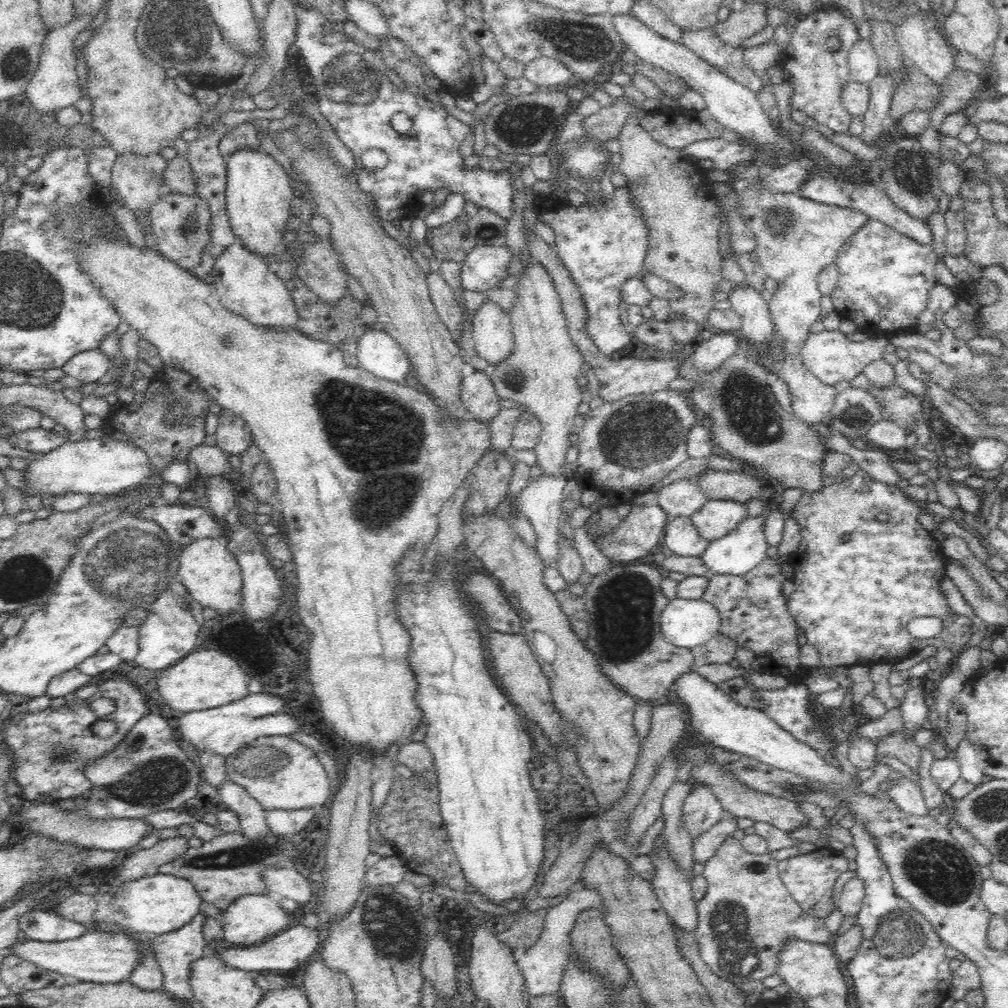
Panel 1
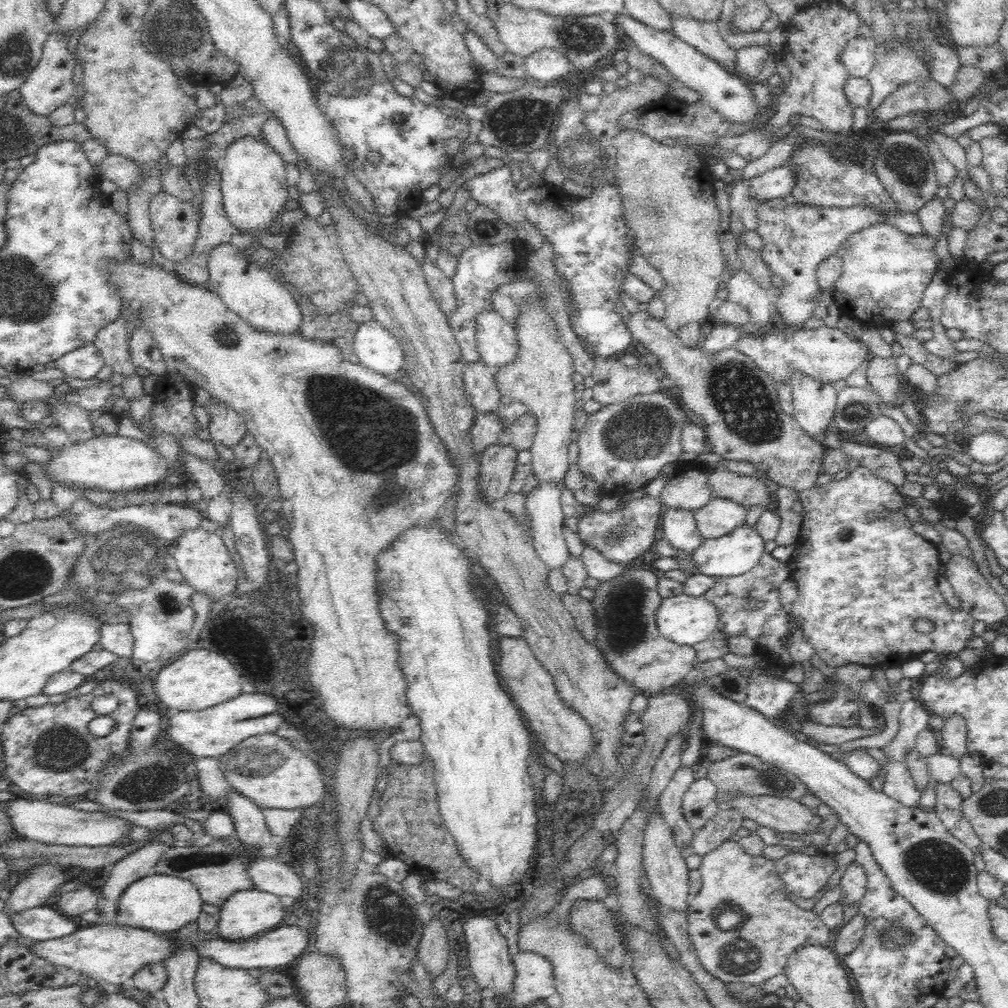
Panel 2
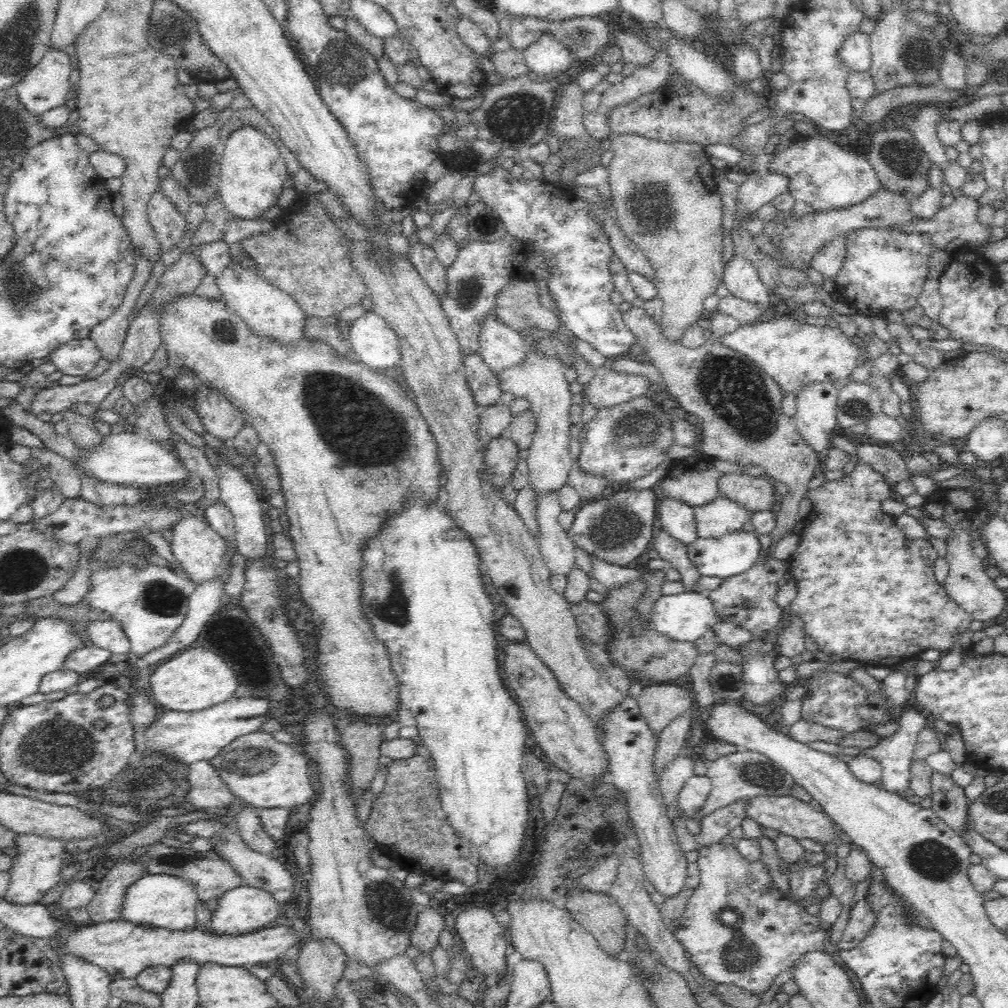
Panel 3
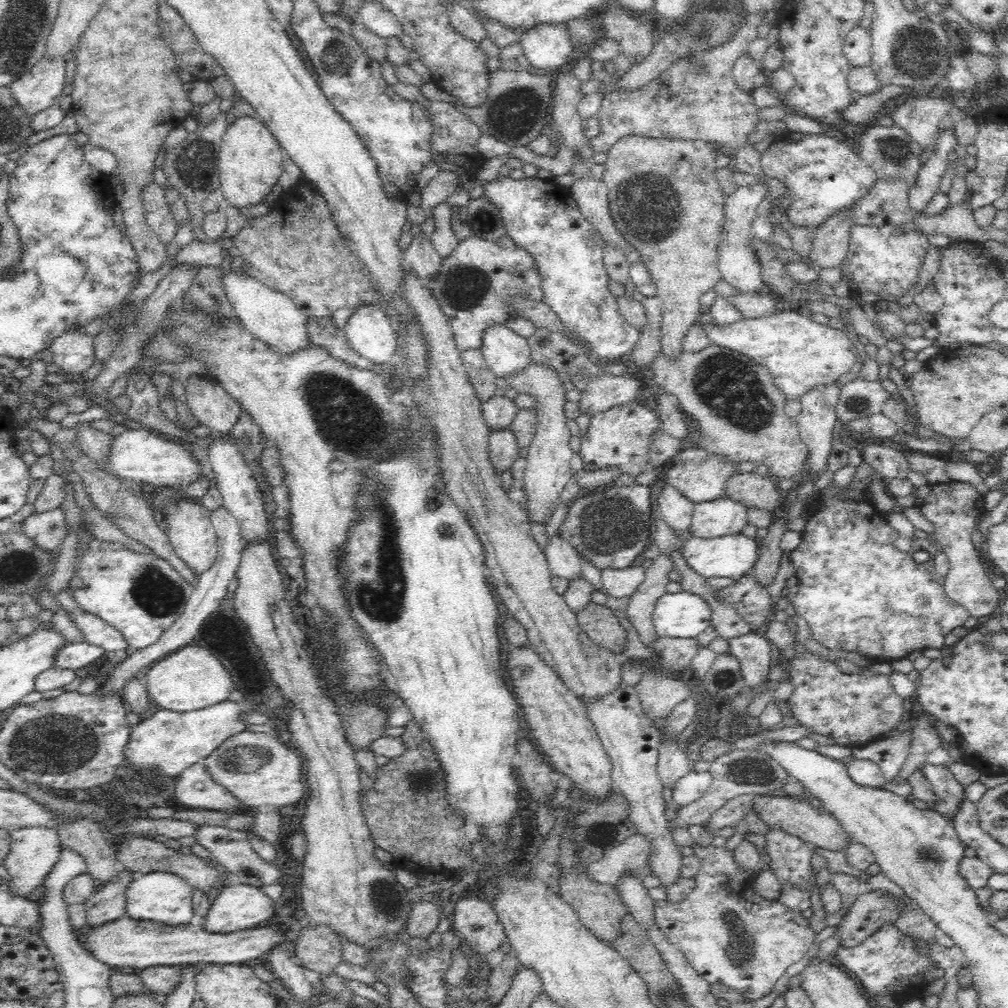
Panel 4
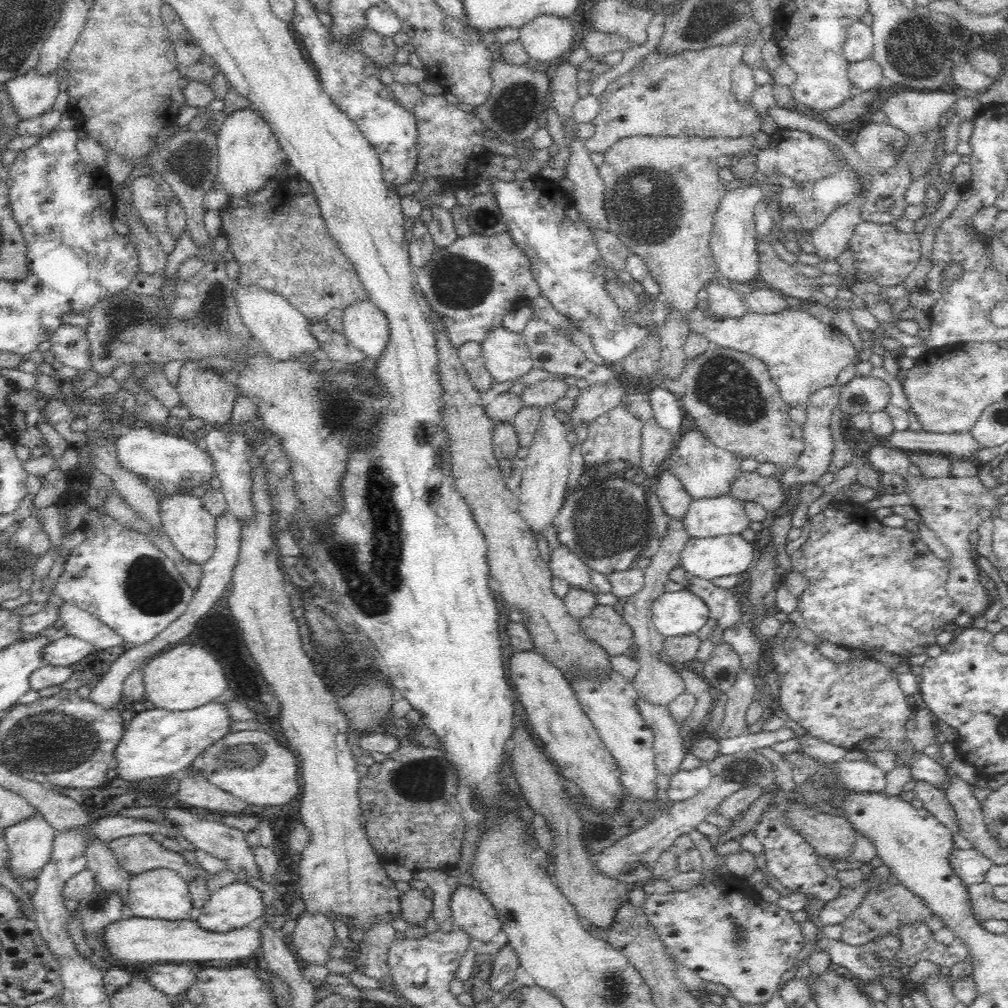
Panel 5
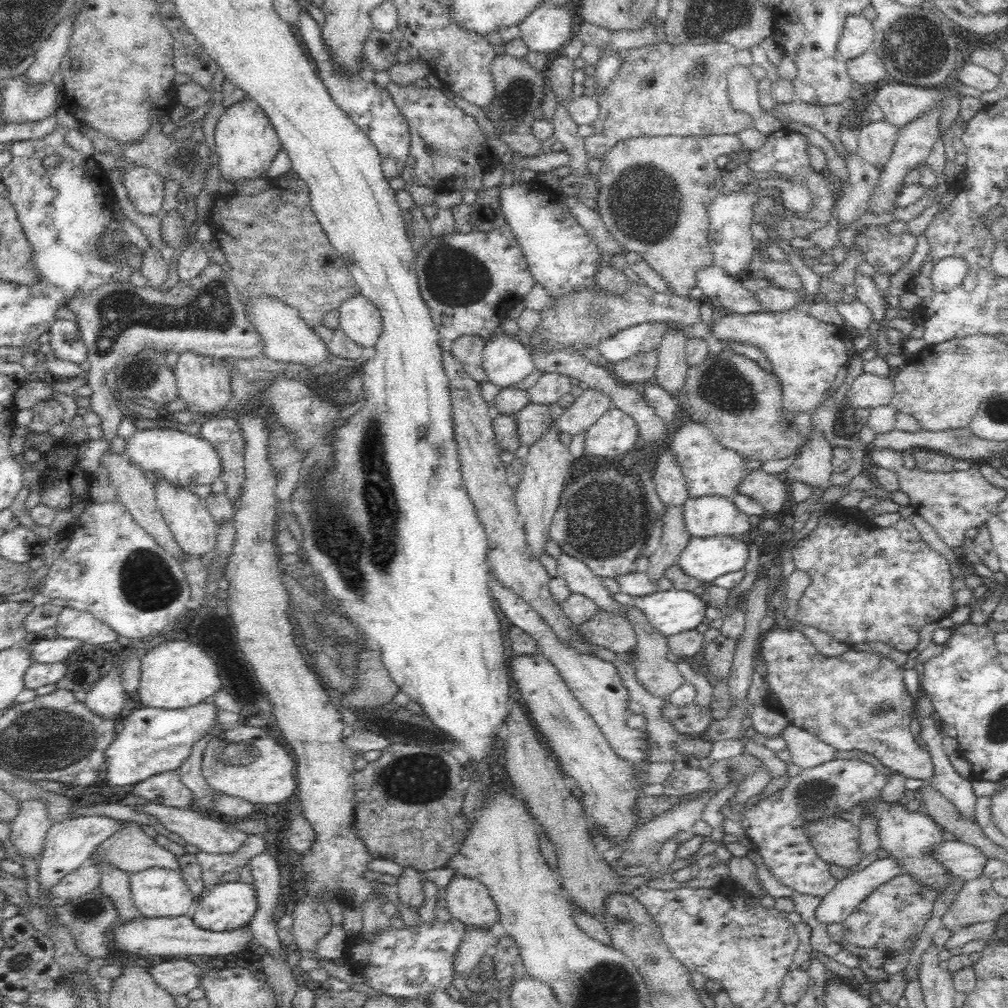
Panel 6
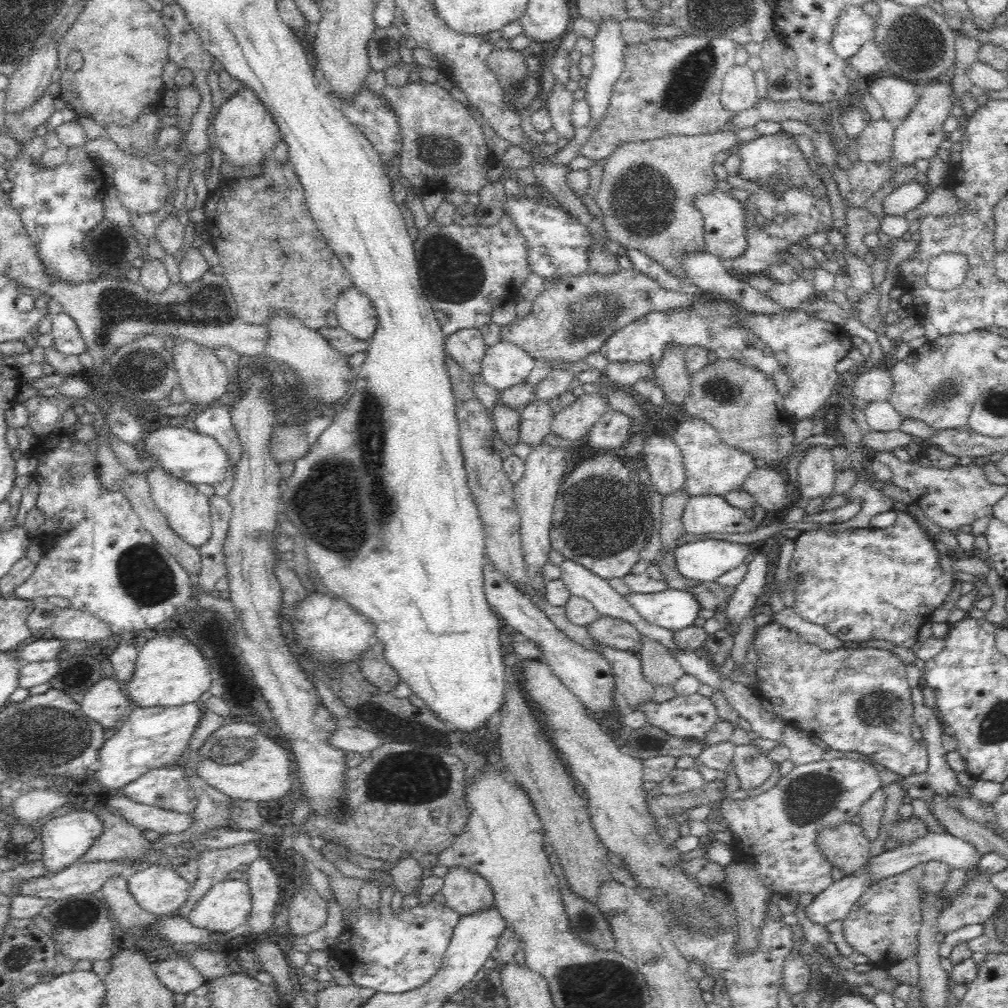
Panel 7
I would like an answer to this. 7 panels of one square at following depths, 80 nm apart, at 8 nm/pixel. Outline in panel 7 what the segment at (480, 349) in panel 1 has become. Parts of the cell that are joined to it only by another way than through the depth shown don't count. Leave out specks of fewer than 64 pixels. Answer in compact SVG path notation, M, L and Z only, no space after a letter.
M500 340L487 346L481 362L481 378L494 390L502 392L511 386L526 383L536 359L513 342Z

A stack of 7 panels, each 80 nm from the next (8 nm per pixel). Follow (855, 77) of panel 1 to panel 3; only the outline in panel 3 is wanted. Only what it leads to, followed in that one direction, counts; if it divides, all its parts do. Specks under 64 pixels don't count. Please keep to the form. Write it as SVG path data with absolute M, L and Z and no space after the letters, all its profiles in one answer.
M861 31L851 34L838 52L838 57L848 67L848 72L869 72L871 67L871 37Z

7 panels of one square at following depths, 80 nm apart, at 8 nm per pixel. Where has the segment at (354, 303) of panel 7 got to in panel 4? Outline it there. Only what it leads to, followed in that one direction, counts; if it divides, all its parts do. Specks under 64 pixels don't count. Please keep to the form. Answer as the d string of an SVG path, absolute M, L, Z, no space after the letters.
M374 304L358 307L344 329L350 348L370 364L395 362L399 334L380 307Z

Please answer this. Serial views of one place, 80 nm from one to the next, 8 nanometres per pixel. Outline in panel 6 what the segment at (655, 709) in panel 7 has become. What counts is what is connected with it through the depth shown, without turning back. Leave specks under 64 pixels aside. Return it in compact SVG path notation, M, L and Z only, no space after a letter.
M669 701L662 710L668 720L673 722L676 730L687 737L702 737L712 724L712 711L699 710L694 704L688 708L675 708Z

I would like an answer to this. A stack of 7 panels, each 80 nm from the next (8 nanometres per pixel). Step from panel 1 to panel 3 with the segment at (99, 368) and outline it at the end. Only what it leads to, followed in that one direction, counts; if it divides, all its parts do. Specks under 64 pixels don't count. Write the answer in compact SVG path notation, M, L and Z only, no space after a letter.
M91 338L73 340L70 344L58 347L49 356L62 374L87 376L96 368L101 359L97 346Z

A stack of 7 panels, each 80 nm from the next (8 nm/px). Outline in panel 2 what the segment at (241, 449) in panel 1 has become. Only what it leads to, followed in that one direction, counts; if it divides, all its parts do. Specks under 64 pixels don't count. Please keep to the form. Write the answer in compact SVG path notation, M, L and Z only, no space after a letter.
M212 399L207 410L212 419L209 433L214 446L222 444L222 446L232 449L240 444L248 434L244 418L230 407L223 405L218 399Z

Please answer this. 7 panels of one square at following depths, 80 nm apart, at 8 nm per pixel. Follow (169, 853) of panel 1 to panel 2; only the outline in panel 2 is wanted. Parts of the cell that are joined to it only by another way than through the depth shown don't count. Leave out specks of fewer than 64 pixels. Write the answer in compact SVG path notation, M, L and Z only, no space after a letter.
M155 840L144 844L113 864L108 880L98 892L100 899L97 912L100 915L114 915L117 910L117 900L126 890L126 886L145 876L155 875L157 862L162 860L165 852L176 845L180 843L167 844Z

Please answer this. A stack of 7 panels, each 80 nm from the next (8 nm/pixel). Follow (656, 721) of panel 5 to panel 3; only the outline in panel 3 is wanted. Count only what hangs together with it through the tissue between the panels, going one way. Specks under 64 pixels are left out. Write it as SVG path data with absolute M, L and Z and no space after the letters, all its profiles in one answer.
M687 757L676 758L672 766L668 766L662 780L659 782L660 793L662 793L662 801L666 807L666 816L670 822L674 824L679 821L682 813L679 808L679 794L681 788L684 788L686 781L694 774L695 761Z

